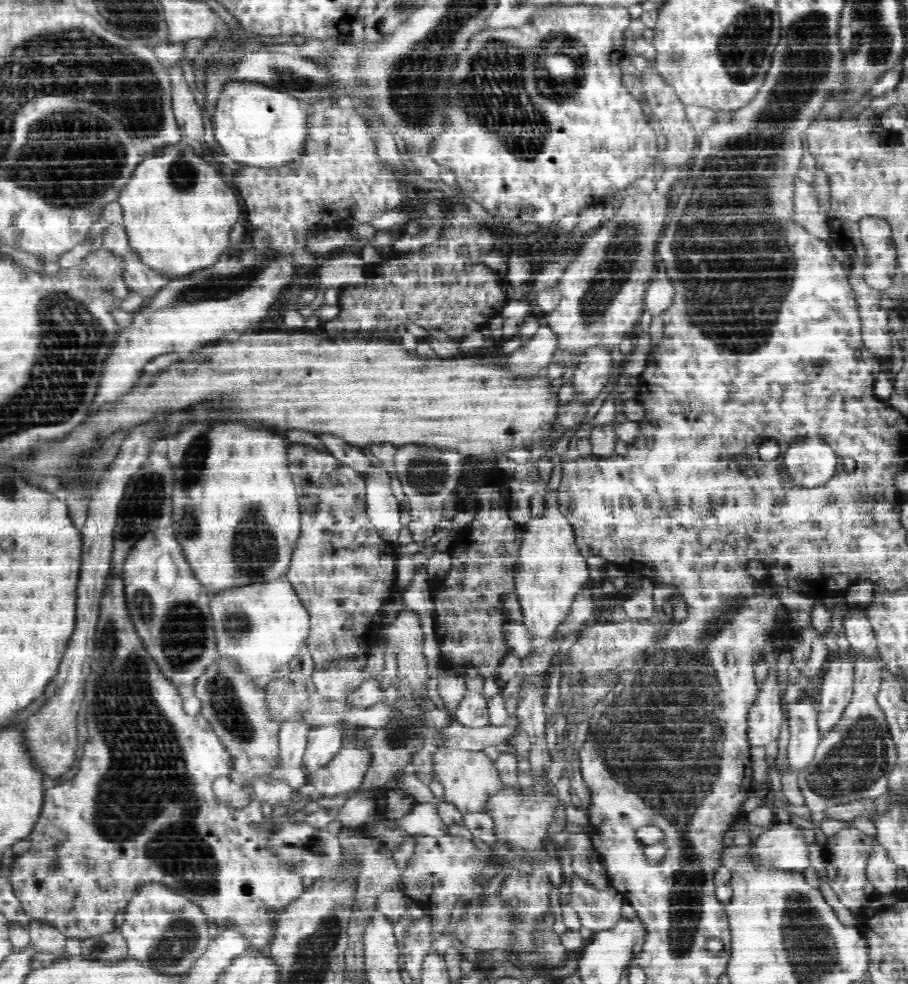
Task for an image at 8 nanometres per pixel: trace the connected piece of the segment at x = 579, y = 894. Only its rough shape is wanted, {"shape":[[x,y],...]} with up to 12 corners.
{"shape":[[574,872],[568,907],[595,934],[616,924],[625,898]]}

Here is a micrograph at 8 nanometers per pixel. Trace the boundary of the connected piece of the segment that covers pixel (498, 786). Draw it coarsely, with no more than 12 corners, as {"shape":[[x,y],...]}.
{"shape":[[437,749],[445,802],[491,814],[504,790],[484,751]]}

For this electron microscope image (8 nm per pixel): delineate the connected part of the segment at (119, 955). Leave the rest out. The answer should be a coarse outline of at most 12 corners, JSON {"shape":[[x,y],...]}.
{"shape":[[119,930],[80,939],[79,956],[94,962],[128,960]]}

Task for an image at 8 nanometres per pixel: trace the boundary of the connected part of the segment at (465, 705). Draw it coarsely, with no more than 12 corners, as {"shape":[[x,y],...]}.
{"shape":[[467,688],[452,714],[468,727],[489,724],[486,698]]}

